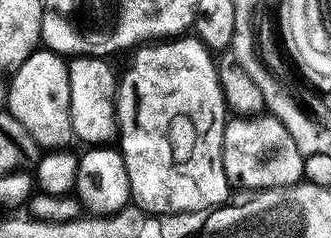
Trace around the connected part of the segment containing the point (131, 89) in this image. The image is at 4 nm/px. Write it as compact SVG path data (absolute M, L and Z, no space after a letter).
M183 34L173 38L163 39L161 42L146 42L133 49L134 57L126 68L126 73L117 77L118 89L114 95L116 102L116 118L118 119L118 134L116 147L124 158L124 170L128 170L128 186L130 187L130 199L143 212L149 212L155 216L177 216L179 212L192 212L205 214L212 208L220 208L231 199L232 189L228 178L224 174L224 162L222 161L222 143L224 142L224 130L228 119L228 109L224 102L224 94L220 90L218 70L215 57L211 49L207 48L197 35Z

